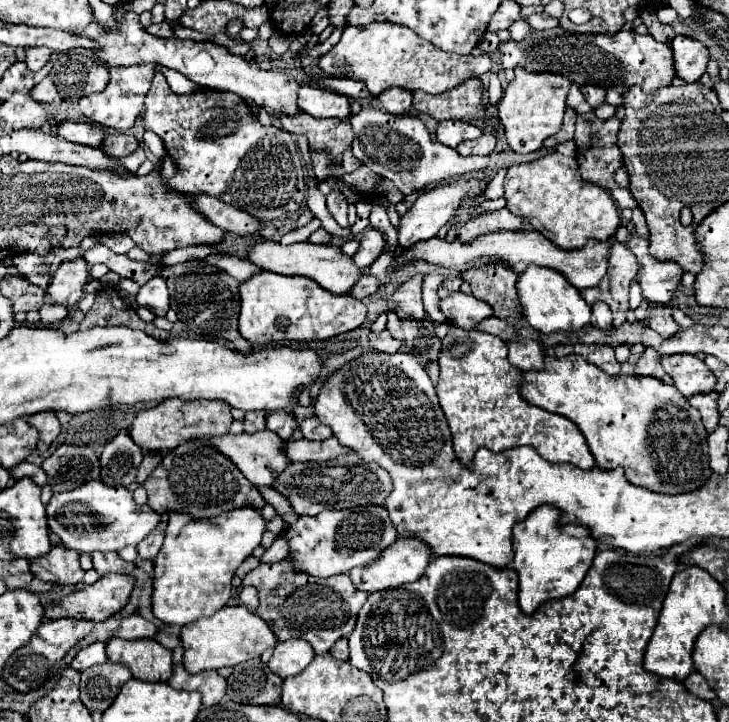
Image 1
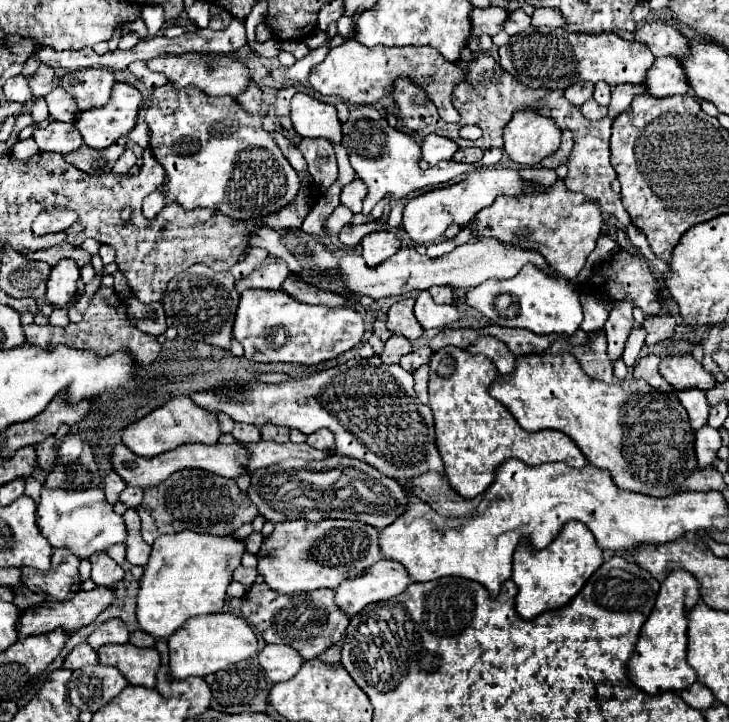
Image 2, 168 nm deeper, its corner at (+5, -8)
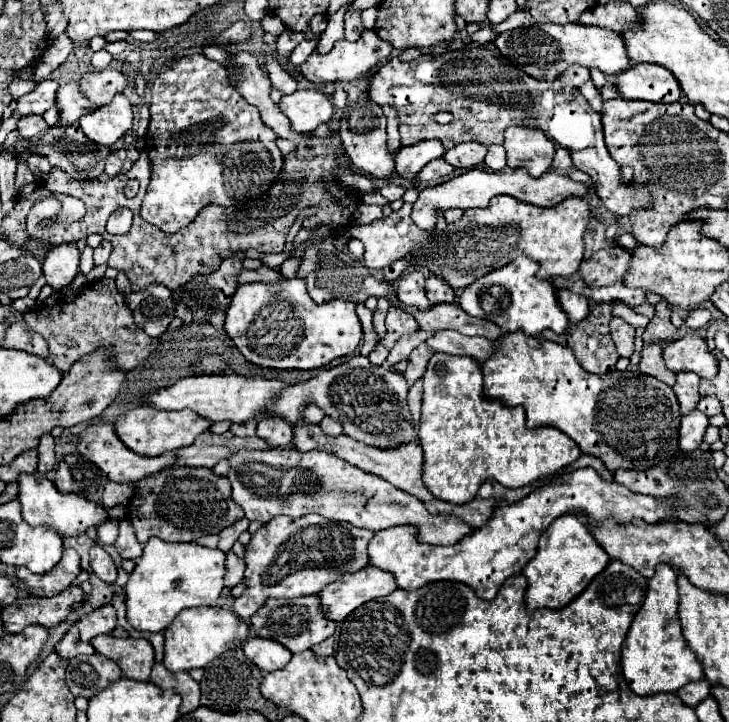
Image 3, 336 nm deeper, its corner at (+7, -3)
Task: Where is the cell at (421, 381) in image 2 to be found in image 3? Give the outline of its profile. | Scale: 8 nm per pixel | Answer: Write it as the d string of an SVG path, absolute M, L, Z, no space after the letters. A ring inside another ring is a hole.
M417 379L411 389L409 389L409 409L415 415L415 421L419 421L419 411L421 411L421 395L423 395L423 385L421 379Z

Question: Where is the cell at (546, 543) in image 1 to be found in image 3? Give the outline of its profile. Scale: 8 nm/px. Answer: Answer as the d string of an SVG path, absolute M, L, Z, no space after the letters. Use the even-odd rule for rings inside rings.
M563 515L555 519L547 531L541 535L537 555L525 565L523 575L527 577L525 591L525 607L527 611L537 611L541 607L559 609L573 601L589 581L601 573L601 569L609 563L609 555L599 547L593 533L587 529L577 515Z

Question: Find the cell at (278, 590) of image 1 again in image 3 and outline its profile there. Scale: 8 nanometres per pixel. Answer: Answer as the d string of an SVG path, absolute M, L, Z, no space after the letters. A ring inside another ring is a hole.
M305 595L295 599L267 599L265 605L251 615L251 627L257 637L267 637L285 645L291 653L301 653L325 641L335 633L339 623L325 617L319 595Z

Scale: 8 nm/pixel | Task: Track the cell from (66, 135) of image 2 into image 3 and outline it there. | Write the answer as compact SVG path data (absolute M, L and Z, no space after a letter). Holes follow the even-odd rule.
M27 115L27 117L21 117L19 119L17 129L19 129L21 137L35 137L39 133L45 133L49 129L49 125L39 115Z

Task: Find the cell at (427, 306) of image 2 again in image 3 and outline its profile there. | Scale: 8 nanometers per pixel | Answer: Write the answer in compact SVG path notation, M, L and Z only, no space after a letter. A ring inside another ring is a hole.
M413 271L409 275L405 275L401 281L399 281L399 287L397 287L397 299L403 303L403 305L413 305L421 311L425 309L431 309L433 303L425 297L425 277L421 271Z

